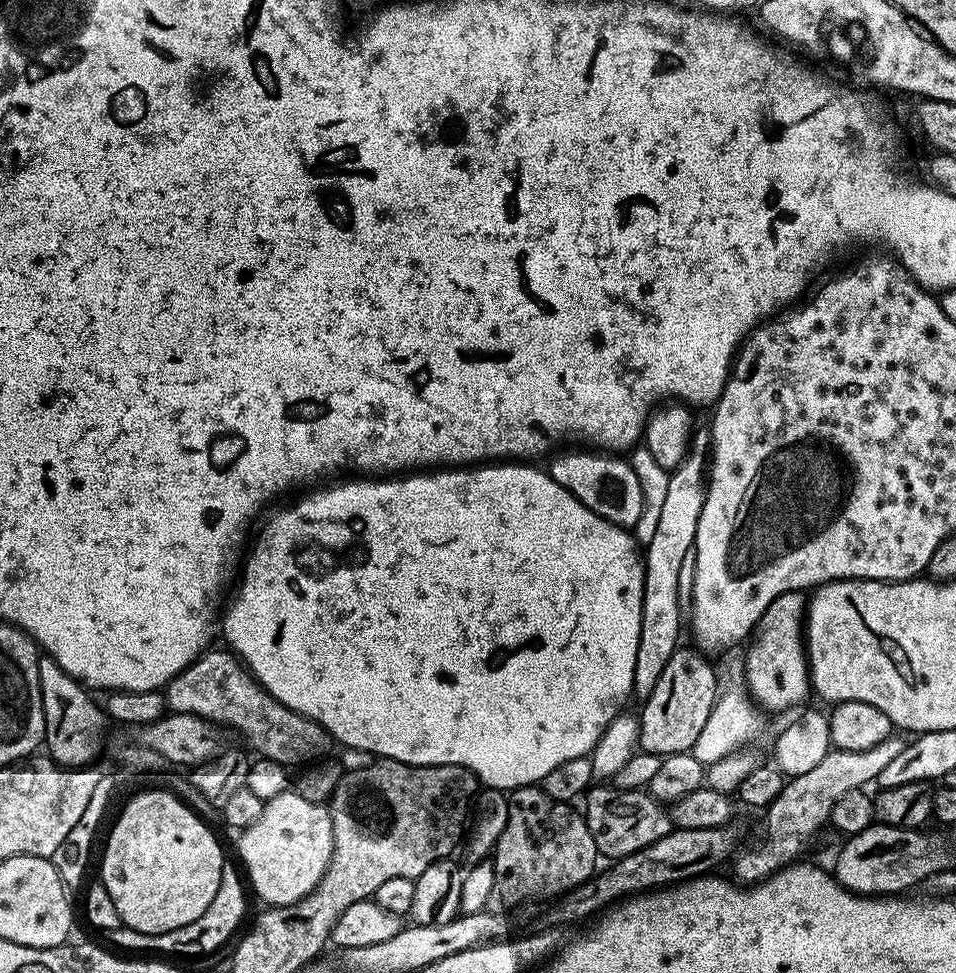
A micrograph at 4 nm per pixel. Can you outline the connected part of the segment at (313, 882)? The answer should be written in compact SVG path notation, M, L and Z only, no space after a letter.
M295 790L267 801L262 818L243 829L239 836L239 863L242 868L244 863L247 883L268 906L293 904L309 896L326 874L334 850L331 811L324 804L302 798Z

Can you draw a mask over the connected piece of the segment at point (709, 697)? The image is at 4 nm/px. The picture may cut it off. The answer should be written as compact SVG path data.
M687 646L677 648L670 662L666 662L666 670L662 670L654 690L643 701L640 718L638 714L638 744L643 751L663 758L691 752L694 742L698 742L698 734L702 734L702 726L706 726L718 695L716 672L708 665L705 653L700 652Z

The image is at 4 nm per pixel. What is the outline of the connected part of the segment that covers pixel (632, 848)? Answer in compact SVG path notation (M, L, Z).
M593 786L588 789L583 804L582 815L588 821L590 834L594 834L597 853L601 857L609 856L612 862L649 847L674 829L671 811L647 790Z

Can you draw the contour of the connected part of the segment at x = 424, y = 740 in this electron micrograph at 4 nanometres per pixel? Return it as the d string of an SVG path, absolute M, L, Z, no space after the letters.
M489 462L479 466L448 466L443 470L417 470L411 474L397 474L391 478L348 478L345 484L332 484L304 496L293 508L276 512L264 524L264 533L256 540L248 561L243 561L244 581L232 596L232 601L223 609L224 621L218 628L224 631L224 640L229 649L246 665L252 677L263 686L282 706L318 722L326 729L329 737L348 748L386 760L397 760L403 764L430 766L431 764L453 764L462 766L475 774L481 785L489 784L492 790L515 790L539 785L558 766L570 758L588 756L598 743L600 735L617 715L622 712L628 696L633 695L634 658L638 658L638 634L642 630L642 598L644 597L644 561L642 548L635 535L627 527L612 524L598 513L592 512L570 492L564 489L542 467L531 468L528 462Z

